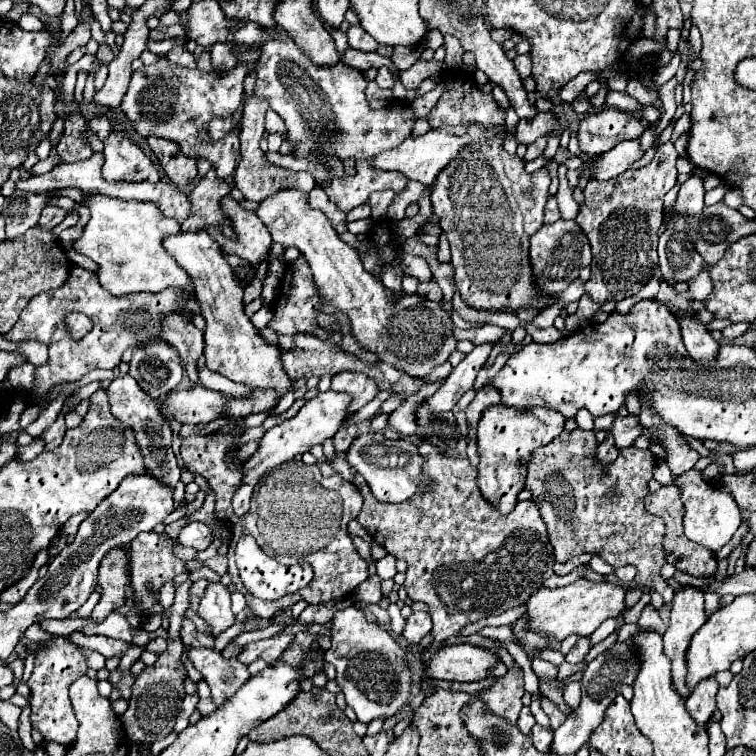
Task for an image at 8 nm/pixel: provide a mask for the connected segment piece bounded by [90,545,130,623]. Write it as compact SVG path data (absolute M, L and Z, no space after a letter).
M126 545L110 549L102 559L98 569L98 585L102 587L102 597L90 615L94 623L104 621L116 607L124 605L124 591L126 585L130 583L126 565L128 565Z

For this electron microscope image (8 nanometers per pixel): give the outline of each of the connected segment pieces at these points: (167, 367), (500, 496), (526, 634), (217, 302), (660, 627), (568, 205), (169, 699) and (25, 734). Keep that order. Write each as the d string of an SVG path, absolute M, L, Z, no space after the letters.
M156 341L134 351L128 373L154 399L174 391L184 377L182 361L178 353L174 353L174 347Z
M502 403L492 405L486 409L486 413L482 413L478 421L478 487L484 499L496 505L500 513L510 513L514 509L516 495L524 489L526 461L530 453L558 437L564 431L564 421L566 419L562 417L562 413L552 409L532 415L532 411L520 411Z
M518 619L518 621L512 625L512 629L514 629L516 637L524 643L524 649L526 649L526 653L528 653L530 659L532 659L532 651L534 651L534 649L546 649L546 647L548 647L548 639L532 633L532 631L528 631L528 629L524 629L524 619Z
M202 229L202 231L178 231L164 239L164 249L176 259L176 263L186 269L192 279L194 293L202 307L202 317L206 319L204 331L204 357L206 367L248 387L270 387L278 389L278 393L286 393L292 389L292 379L284 373L280 353L276 345L266 343L260 337L258 329L250 323L248 315L244 313L242 303L242 287L238 285L232 267L224 259L222 249L216 241Z
M651 604L646 606L642 611L641 616L638 620L638 624L642 628L651 628L652 630L662 635L667 630L667 625L662 621L658 611L655 610Z
M560 163L560 167L558 167L560 185L558 185L556 199L558 199L558 207L560 207L560 213L562 213L562 219L574 219L574 213L578 213L578 203L572 197L572 189L568 185L566 173L568 173L568 167L564 163Z
M190 581L182 583L176 589L176 597L174 597L174 605L172 605L172 619L170 619L170 639L168 639L168 649L164 655L158 657L158 661L152 667L144 667L144 671L136 677L134 685L132 685L132 697L130 697L130 705L126 709L126 713L120 717L122 725L126 729L126 735L132 743L154 743L164 739L172 729L174 729L174 721L178 717L178 709L182 703L182 691L184 691L184 677L186 677L186 669L180 661L180 653L182 653L182 639L180 639L180 627L182 627L182 615L188 609L188 589L190 589Z
M29 704L22 708L22 713L18 720L18 733L20 735L20 738L22 739L24 747L26 747L26 749L29 751L34 752L36 749L36 745L30 733L32 729L32 725L30 723L30 713L31 709Z

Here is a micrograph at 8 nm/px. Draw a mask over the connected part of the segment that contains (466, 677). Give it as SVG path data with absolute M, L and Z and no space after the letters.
M450 645L438 651L438 657L432 657L432 661L426 667L426 673L434 679L446 679L446 681L480 681L490 677L490 671L500 663L498 655L470 645Z

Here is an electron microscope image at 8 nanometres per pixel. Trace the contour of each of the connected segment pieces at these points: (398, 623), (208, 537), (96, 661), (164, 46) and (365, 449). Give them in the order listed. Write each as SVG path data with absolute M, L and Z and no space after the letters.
M390 605L390 607L388 607L388 613L390 613L390 627L392 627L392 633L402 635L402 633L404 633L406 619L400 615L400 607L398 607L398 605Z
M198 521L188 523L188 525L180 531L180 535L178 535L178 543L180 543L180 545L194 547L194 549L198 549L198 551L206 549L206 547L212 543L212 539L214 539L212 531L210 531L204 523L198 523Z
M82 649L82 651L88 657L88 667L92 667L96 671L100 671L100 669L106 667L106 657L104 655L100 655L98 651L92 651L92 649Z
M148 39L146 49L148 49L148 51L152 51L152 53L156 53L156 55L166 55L174 45L176 45L176 39L164 39L164 41Z
M362 433L350 445L346 459L350 467L366 479L372 495L382 503L408 501L430 485L430 479L424 475L424 457L418 453L418 447L406 439L382 439L382 443L376 443L376 433Z

